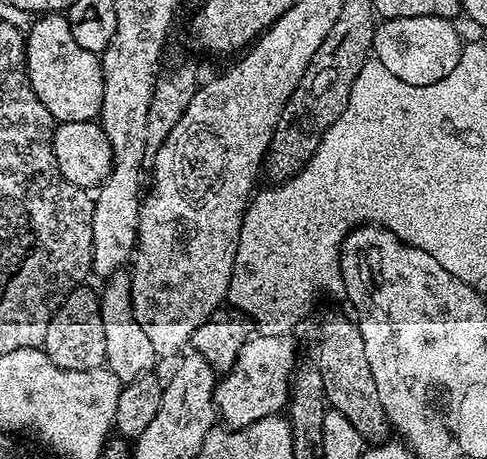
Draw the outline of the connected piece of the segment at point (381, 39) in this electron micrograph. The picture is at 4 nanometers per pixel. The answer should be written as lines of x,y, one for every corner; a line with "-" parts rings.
418,16
418,17
402,17
381,20
376,27
374,41
372,42
373,56
382,61
386,69
393,73
394,77
398,77
400,81
405,81
408,85
418,85
425,87
426,85
436,84
440,80
444,80
446,76
457,68
458,61
461,59
463,51
463,38
454,27
455,22
450,19
441,18
439,16

